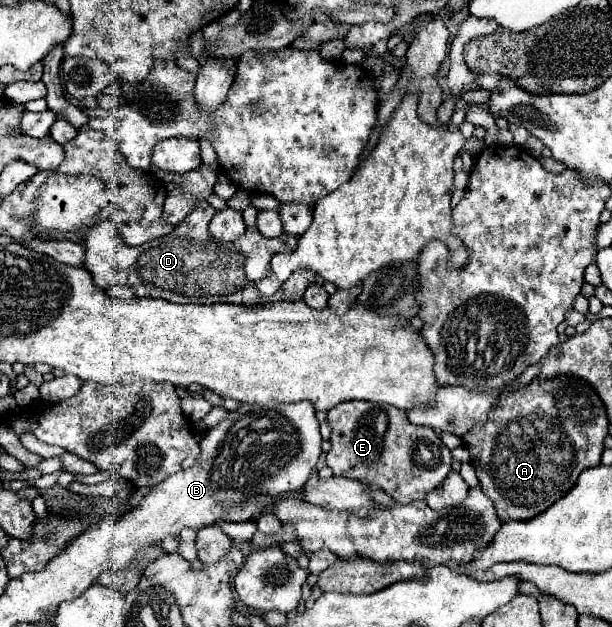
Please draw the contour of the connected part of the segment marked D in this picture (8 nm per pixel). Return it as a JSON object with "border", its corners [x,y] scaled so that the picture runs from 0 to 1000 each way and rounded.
{"border":[[[325,322],[322,332],[296,357],[289,357],[276,376],[230,389],[230,396],[208,392],[181,354],[165,354],[149,364],[142,383],[136,386],[142,396],[139,424],[152,437],[152,450],[162,459],[175,463],[181,456],[214,456],[224,475],[266,475],[273,482],[289,482],[289,485],[306,485],[306,482],[309,485],[351,485],[351,482],[371,485],[371,482],[377,482],[377,485],[423,488],[423,485],[443,485],[443,482],[479,482],[479,478],[495,475],[498,463],[505,459],[505,453],[515,450],[515,440],[518,440],[515,434],[505,434],[498,427],[479,434],[475,443],[446,472],[430,472],[417,456],[420,447],[430,447],[436,440],[443,411],[456,402],[479,402],[485,396],[485,389],[384,389],[374,399],[371,389],[355,389],[355,383],[348,383],[348,376],[342,376],[338,360],[342,360],[348,341],[351,341],[351,335],[338,322]]]}

